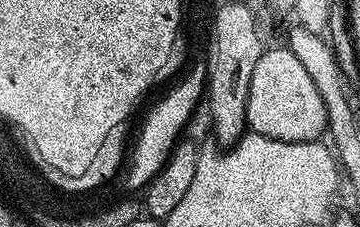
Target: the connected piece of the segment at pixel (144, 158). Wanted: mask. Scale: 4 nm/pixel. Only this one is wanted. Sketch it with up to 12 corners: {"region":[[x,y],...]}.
{"region":[[195,63],[152,107],[127,173],[142,190],[161,171],[207,82]]}

